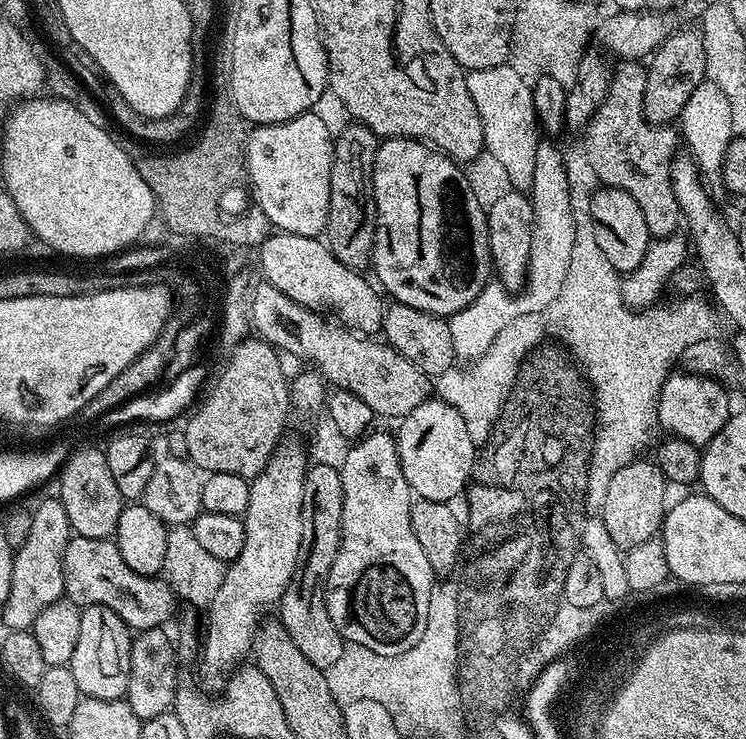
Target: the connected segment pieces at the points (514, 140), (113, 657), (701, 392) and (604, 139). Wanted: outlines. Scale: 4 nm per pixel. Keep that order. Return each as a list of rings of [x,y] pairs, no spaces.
[[[507,63],[490,70],[469,71],[466,90],[470,90],[470,98],[474,98],[474,106],[478,106],[478,118],[482,118],[486,152],[498,158],[513,189],[531,189],[534,182],[534,154],[542,142],[532,101],[532,84],[518,74],[511,63]]]
[[[97,604],[87,605],[81,611],[82,627],[78,629],[78,643],[70,665],[74,682],[78,682],[81,697],[99,700],[123,700],[128,695],[130,682],[130,654],[133,633],[128,624],[118,618],[114,610]]]
[[[687,370],[673,371],[664,378],[664,383],[660,385],[660,398],[657,402],[656,421],[657,425],[661,425],[667,435],[677,436],[686,442],[703,446],[711,442],[714,434],[718,434],[718,430],[724,428],[724,423],[728,421],[730,415],[730,407],[728,408],[728,396],[725,385],[719,380],[711,378],[711,376],[696,375]]]
[[[620,62],[615,65],[606,98],[583,129],[582,152],[584,156],[591,156],[587,167],[600,179],[601,185],[626,190],[626,194],[638,202],[642,218],[646,218],[649,237],[659,238],[673,235],[679,229],[676,227],[682,224],[678,198],[674,198],[674,186],[670,178],[672,162],[678,152],[678,132],[675,127],[649,124],[644,119],[647,77],[643,63]]]

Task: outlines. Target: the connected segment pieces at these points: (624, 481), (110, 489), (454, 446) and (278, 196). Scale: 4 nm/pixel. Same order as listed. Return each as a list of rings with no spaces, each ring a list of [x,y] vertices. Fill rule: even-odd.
[[[638,458],[630,459],[619,468],[614,478],[610,478],[608,484],[603,485],[602,519],[606,526],[606,534],[610,534],[617,548],[633,548],[638,546],[638,542],[646,542],[661,531],[666,511],[664,488],[666,489],[666,481],[655,463],[651,459]]]
[[[77,447],[60,468],[59,480],[58,499],[66,510],[66,518],[73,533],[86,538],[109,539],[115,533],[126,500],[120,495],[118,482],[114,482],[114,474],[110,474],[110,466],[103,451],[99,447],[80,449]]]
[[[429,398],[418,410],[403,416],[399,424],[400,429],[394,432],[396,449],[408,487],[420,500],[455,501],[455,496],[459,492],[461,495],[469,483],[472,460],[476,457],[476,445],[458,410],[444,400]]]
[[[309,110],[281,124],[253,127],[244,141],[246,176],[250,184],[252,180],[252,192],[256,195],[255,207],[266,214],[273,229],[290,236],[319,237],[328,227],[330,166],[334,137],[326,130],[325,117],[315,116],[316,114],[315,111]]]

